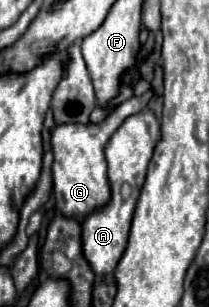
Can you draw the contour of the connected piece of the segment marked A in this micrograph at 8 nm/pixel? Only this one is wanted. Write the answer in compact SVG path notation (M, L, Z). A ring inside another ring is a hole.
M141 110L133 116L129 116L119 130L109 138L105 146L105 158L109 166L109 182L111 182L111 202L97 212L91 212L81 228L83 228L83 252L97 276L109 274L115 270L129 238L129 228L135 212L135 204L139 200L145 174L147 174L147 164L153 156L153 150L157 142L161 140L161 124L159 118L151 110Z

